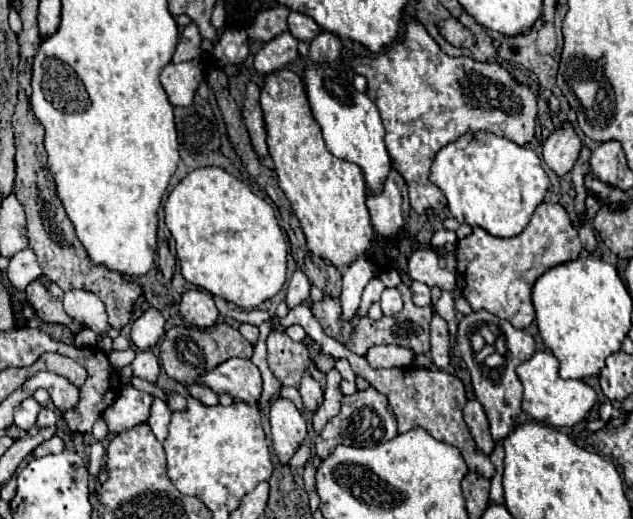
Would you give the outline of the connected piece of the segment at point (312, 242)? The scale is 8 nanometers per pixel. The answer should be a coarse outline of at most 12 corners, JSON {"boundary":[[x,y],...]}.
{"boundary":[[304,80],[260,94],[278,184],[308,250],[346,266],[370,248],[366,182],[328,152]]}

